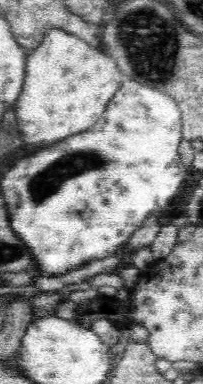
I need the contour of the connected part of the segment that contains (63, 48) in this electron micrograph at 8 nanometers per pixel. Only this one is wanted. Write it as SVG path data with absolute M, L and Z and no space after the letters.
M58 29L50 30L44 37L44 41L40 43L40 47L27 53L24 69L26 69L24 81L16 101L16 125L22 135L20 141L24 145L40 148L92 128L101 119L112 94L118 89L119 81L122 79L122 71L112 61L112 57L108 57L106 53L102 55L98 49L94 49L83 39Z

